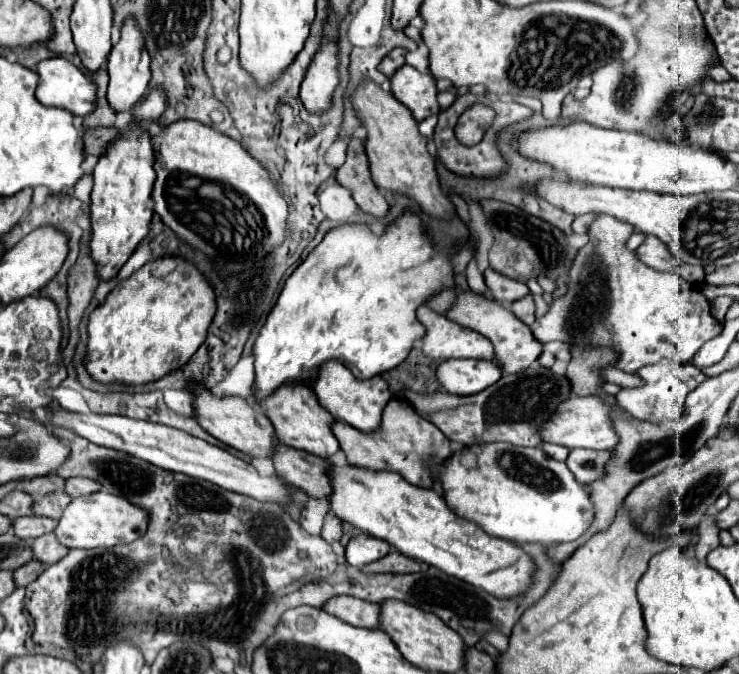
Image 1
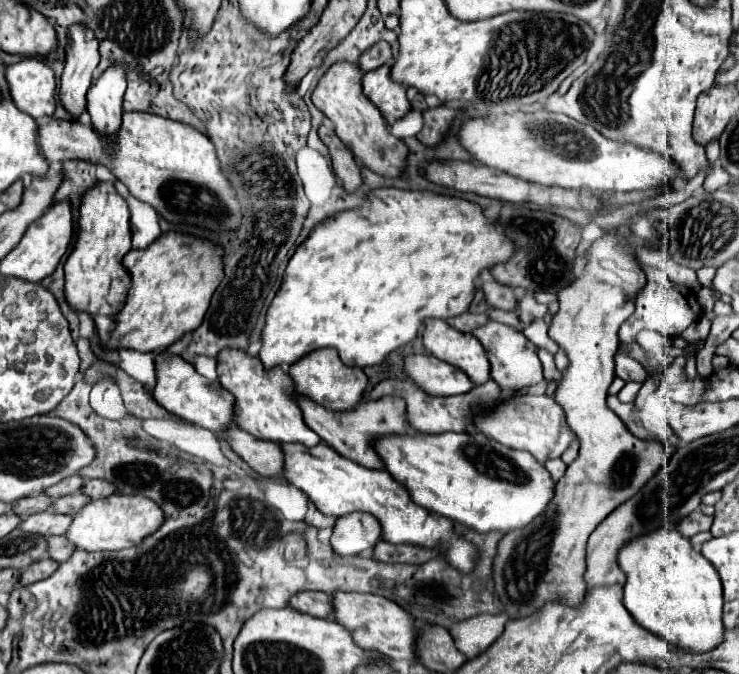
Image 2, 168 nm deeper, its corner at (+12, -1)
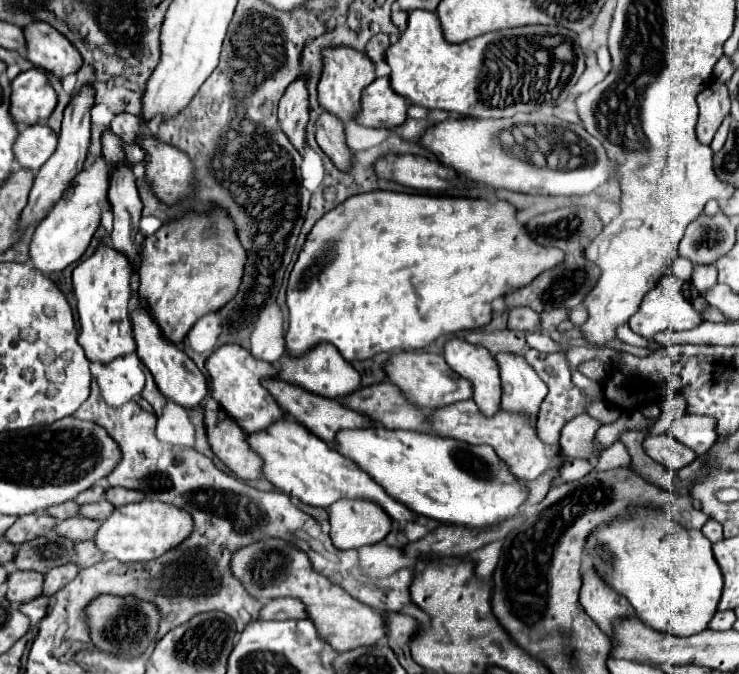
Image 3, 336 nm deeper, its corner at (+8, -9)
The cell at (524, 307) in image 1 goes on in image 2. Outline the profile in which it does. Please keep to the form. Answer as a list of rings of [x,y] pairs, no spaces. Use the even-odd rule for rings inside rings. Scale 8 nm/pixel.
[[[526,292],[518,302],[518,314],[520,314],[522,324],[530,324],[534,320],[540,320],[546,316],[546,312],[548,312],[548,308],[544,304],[536,302],[536,298],[530,292]]]

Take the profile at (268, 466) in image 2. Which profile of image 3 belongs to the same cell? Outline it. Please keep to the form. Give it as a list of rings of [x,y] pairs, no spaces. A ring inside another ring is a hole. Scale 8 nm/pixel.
[[[224,410],[204,412],[208,442],[214,454],[242,480],[256,480],[262,476],[262,458],[250,448],[248,434],[224,414]]]

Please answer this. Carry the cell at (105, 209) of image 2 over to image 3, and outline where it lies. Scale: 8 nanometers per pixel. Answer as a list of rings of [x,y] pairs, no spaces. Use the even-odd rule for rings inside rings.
[[[102,242],[96,252],[82,260],[72,272],[72,288],[80,322],[78,344],[84,348],[90,362],[112,362],[112,358],[128,354],[128,350],[136,350],[128,318],[128,302],[134,294],[132,276],[134,266],[110,242]]]

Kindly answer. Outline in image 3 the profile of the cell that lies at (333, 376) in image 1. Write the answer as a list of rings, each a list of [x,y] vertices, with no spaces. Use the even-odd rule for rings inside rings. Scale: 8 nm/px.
[[[320,346],[320,350],[312,350],[312,354],[308,354],[308,358],[300,358],[300,362],[288,362],[288,358],[282,356],[282,368],[280,368],[280,378],[284,378],[286,382],[300,386],[312,394],[330,398],[330,400],[344,400],[346,396],[350,396],[354,390],[360,388],[360,374],[354,370],[352,364],[344,362],[344,358],[340,358],[340,352],[336,350],[336,346]]]

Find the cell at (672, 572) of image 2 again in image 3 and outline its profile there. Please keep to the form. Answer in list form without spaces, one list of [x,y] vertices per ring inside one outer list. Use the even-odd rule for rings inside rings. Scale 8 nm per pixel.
[[[644,510],[644,514],[636,514],[636,518],[620,522],[620,526],[604,526],[604,530],[596,530],[596,534],[588,538],[586,552],[590,562],[596,564],[600,576],[616,592],[626,596],[634,606],[636,616],[654,630],[662,630],[680,638],[700,634],[708,628],[712,616],[718,610],[722,596],[722,572],[714,560],[710,540],[700,530],[686,530],[658,510]]]

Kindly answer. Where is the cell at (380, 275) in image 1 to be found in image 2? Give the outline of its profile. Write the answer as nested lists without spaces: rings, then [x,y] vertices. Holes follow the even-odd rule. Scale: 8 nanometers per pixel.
[[[378,188],[372,190],[370,194],[366,194],[364,204],[352,210],[342,210],[330,218],[326,218],[324,222],[320,222],[310,236],[296,248],[294,256],[290,258],[286,272],[284,272],[284,280],[280,290],[276,292],[268,314],[266,314],[266,326],[262,332],[262,348],[260,348],[260,360],[264,362],[264,368],[274,368],[278,364],[294,364],[296,360],[300,360],[302,356],[310,354],[312,350],[318,348],[336,348],[340,354],[340,360],[346,366],[374,366],[380,364],[392,350],[408,344],[410,340],[416,338],[418,330],[424,326],[424,322],[428,318],[452,318],[452,316],[460,316],[464,314],[472,300],[474,300],[474,292],[476,292],[476,280],[480,278],[480,274],[484,270],[490,270],[490,266],[496,266],[496,262],[508,262],[508,258],[512,258],[512,240],[504,234],[500,234],[494,226],[492,220],[488,220],[482,214],[482,208],[476,202],[470,202],[466,198],[456,198],[456,196],[442,196],[442,194],[434,194],[434,192],[410,192],[410,190],[398,190],[398,188]]]

